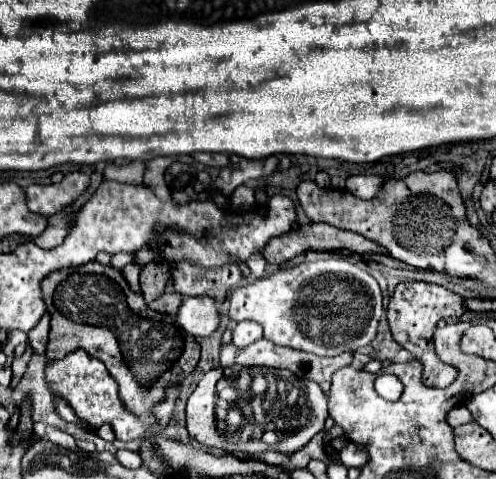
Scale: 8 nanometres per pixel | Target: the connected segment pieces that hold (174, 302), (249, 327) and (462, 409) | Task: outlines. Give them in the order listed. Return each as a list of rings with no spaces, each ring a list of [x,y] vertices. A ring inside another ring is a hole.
[[[163,293],[159,299],[155,299],[153,303],[149,303],[149,307],[157,313],[165,313],[165,315],[175,315],[177,307],[179,307],[181,295],[179,293]]]
[[[241,321],[235,325],[233,329],[233,343],[237,347],[245,347],[245,345],[251,345],[255,343],[257,339],[263,337],[263,329],[259,323],[255,321]]]
[[[457,405],[455,409],[451,409],[451,413],[447,415],[447,421],[451,427],[459,427],[463,423],[471,423],[473,421],[473,415],[471,411],[465,407],[465,405]]]

